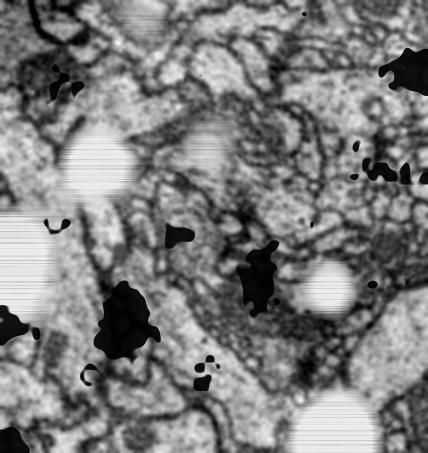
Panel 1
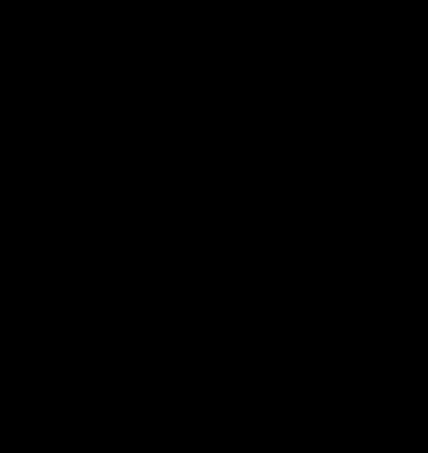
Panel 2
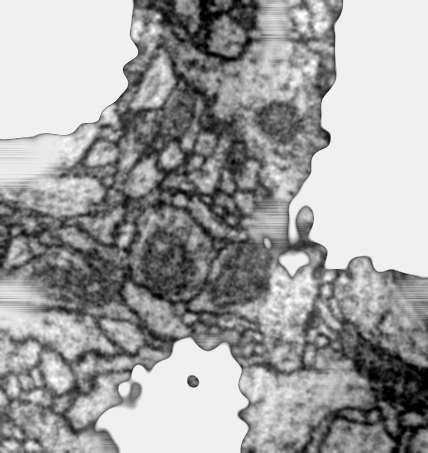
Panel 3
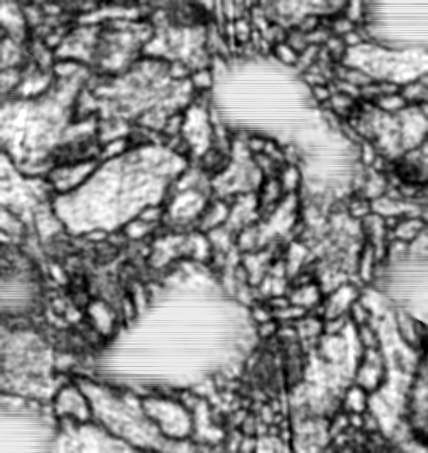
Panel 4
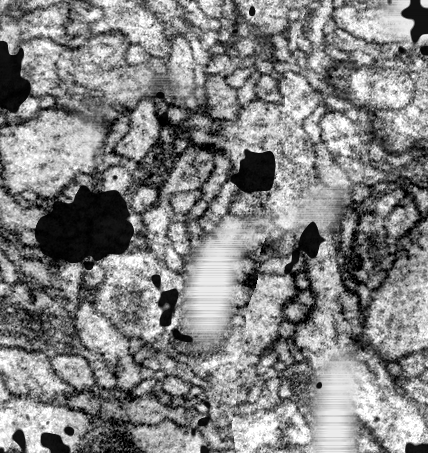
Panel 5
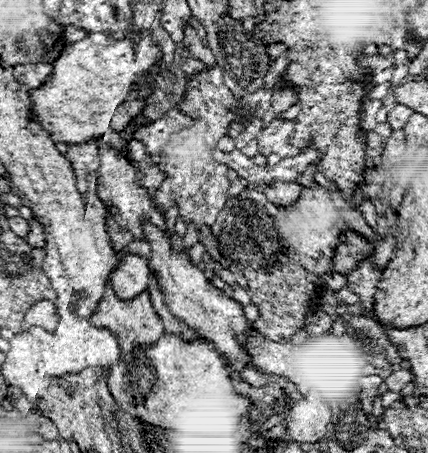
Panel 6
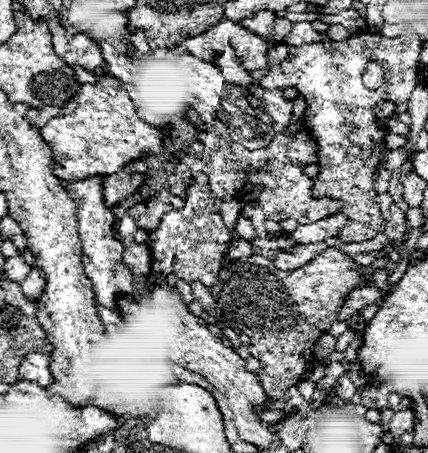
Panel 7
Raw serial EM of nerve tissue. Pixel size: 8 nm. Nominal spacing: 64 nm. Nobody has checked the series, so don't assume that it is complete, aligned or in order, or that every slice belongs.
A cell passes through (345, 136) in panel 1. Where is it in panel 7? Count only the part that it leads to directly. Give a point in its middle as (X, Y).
(341, 114)

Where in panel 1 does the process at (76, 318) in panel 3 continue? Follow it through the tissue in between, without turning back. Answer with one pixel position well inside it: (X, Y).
(160, 399)

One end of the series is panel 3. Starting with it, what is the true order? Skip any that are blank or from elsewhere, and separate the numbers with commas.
3, 5, 4, 6, 7, 1

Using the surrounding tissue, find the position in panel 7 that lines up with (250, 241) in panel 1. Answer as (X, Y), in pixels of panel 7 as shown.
(249, 232)

